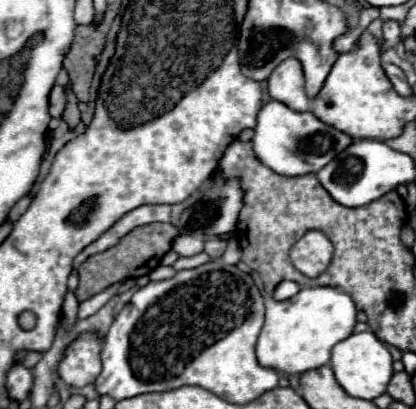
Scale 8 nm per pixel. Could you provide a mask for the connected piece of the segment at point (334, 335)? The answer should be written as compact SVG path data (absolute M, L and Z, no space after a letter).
M303 287L287 301L265 297L265 325L257 339L257 361L261 367L285 375L301 375L329 363L331 349L353 333L357 323L355 303L351 297L333 287Z

